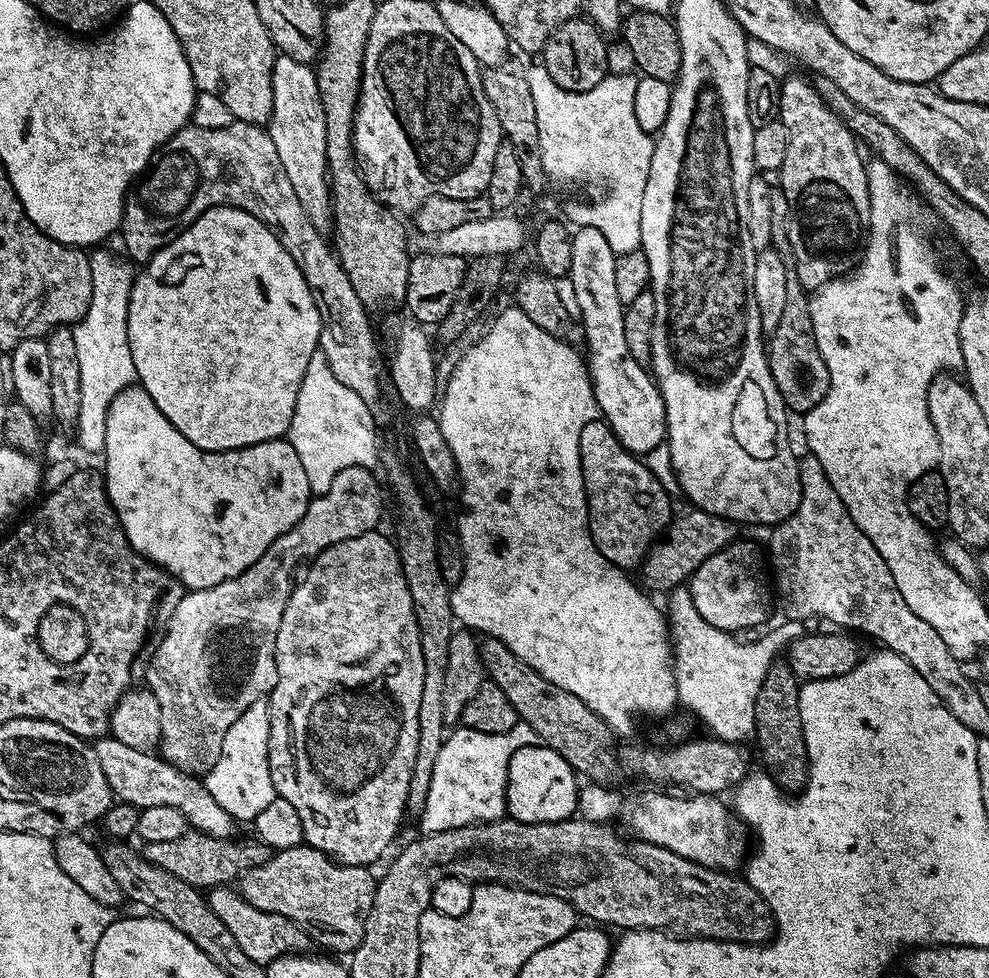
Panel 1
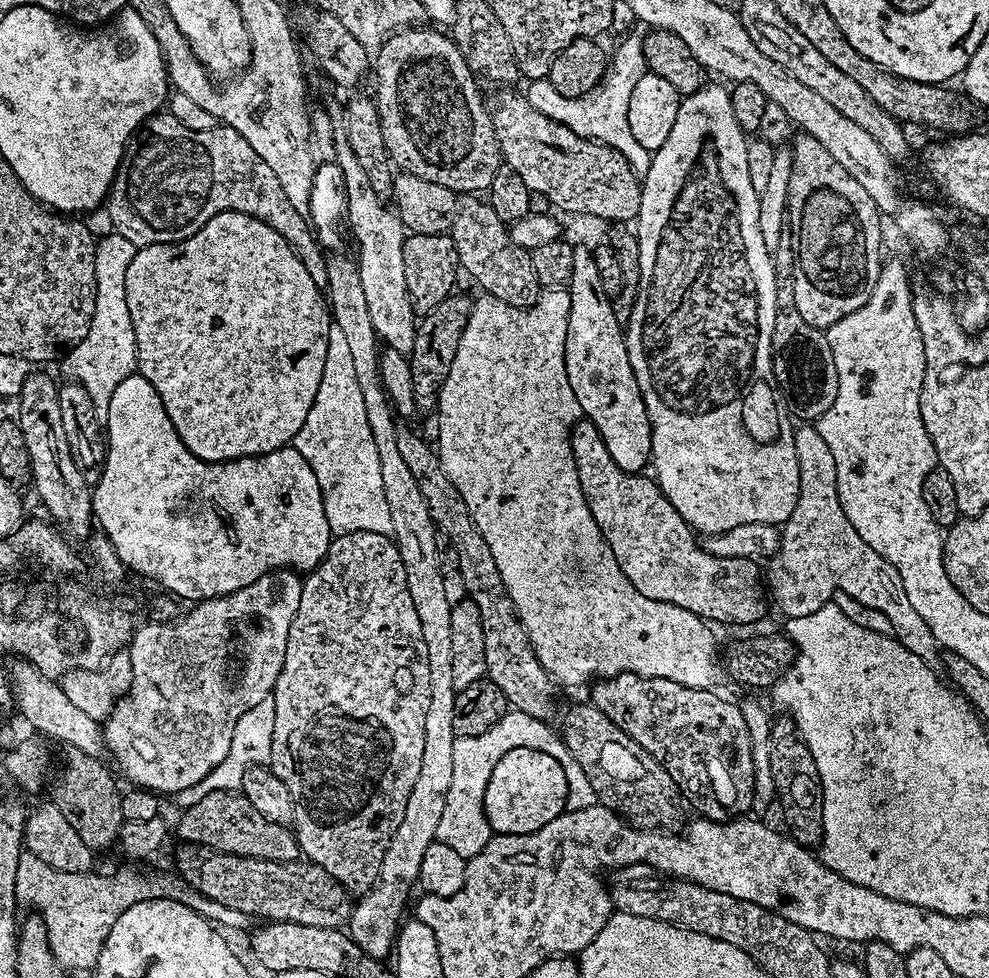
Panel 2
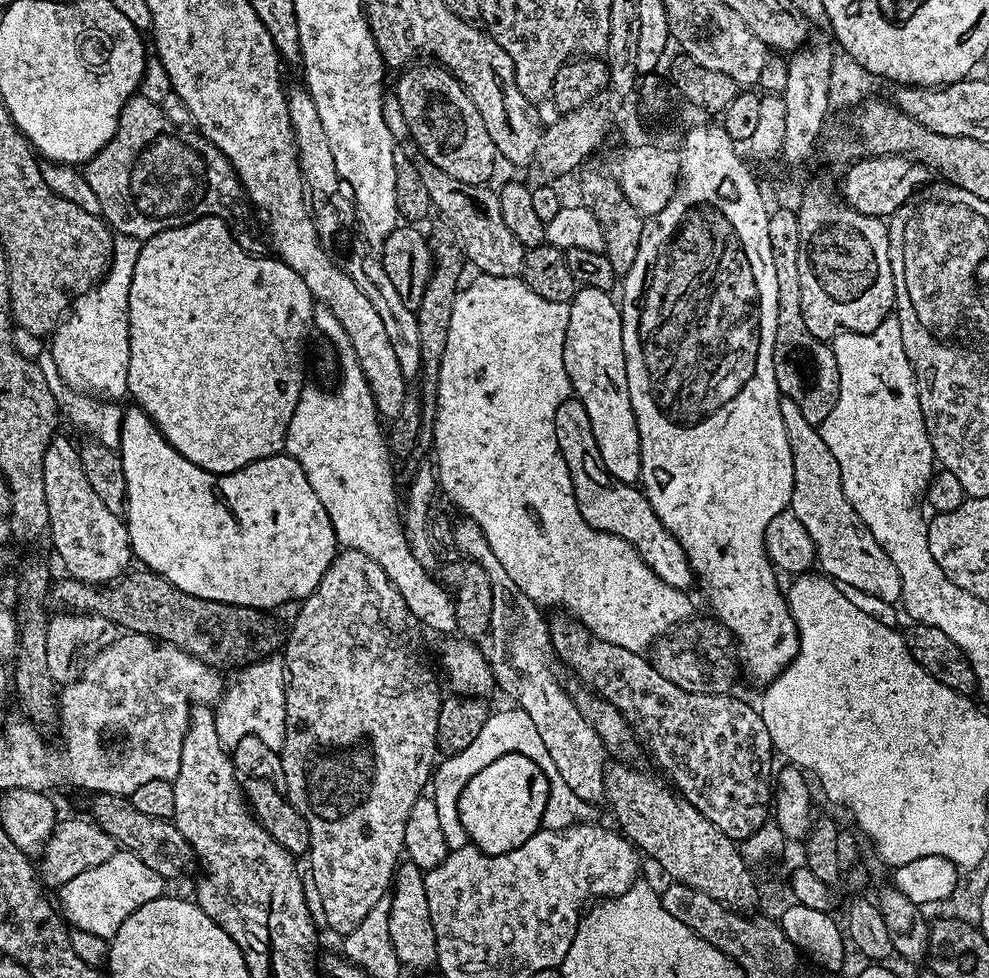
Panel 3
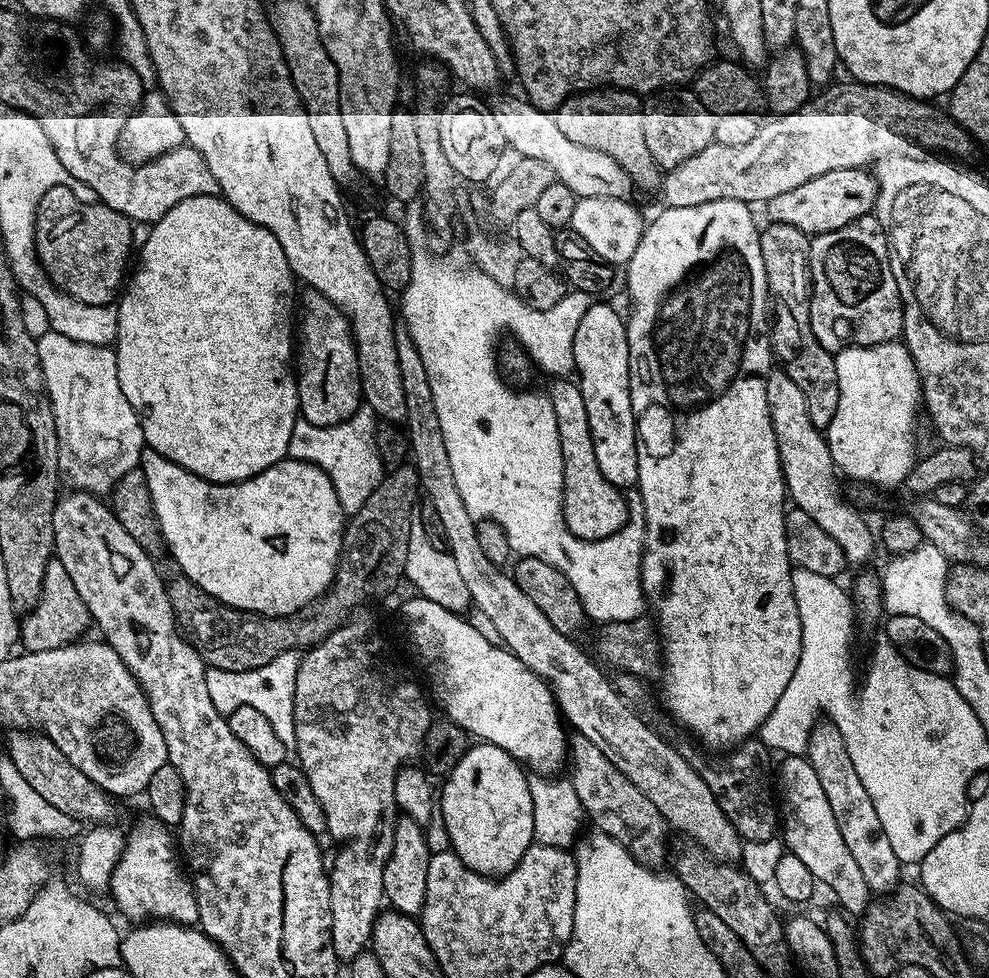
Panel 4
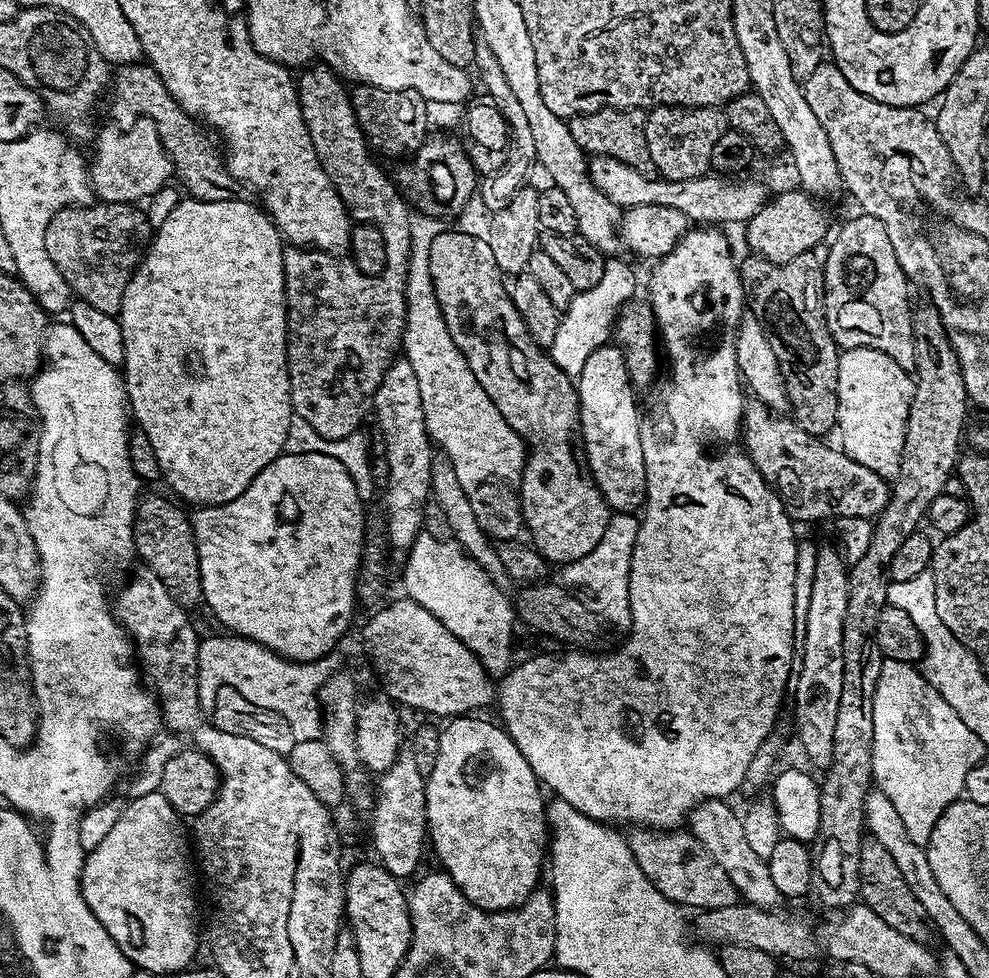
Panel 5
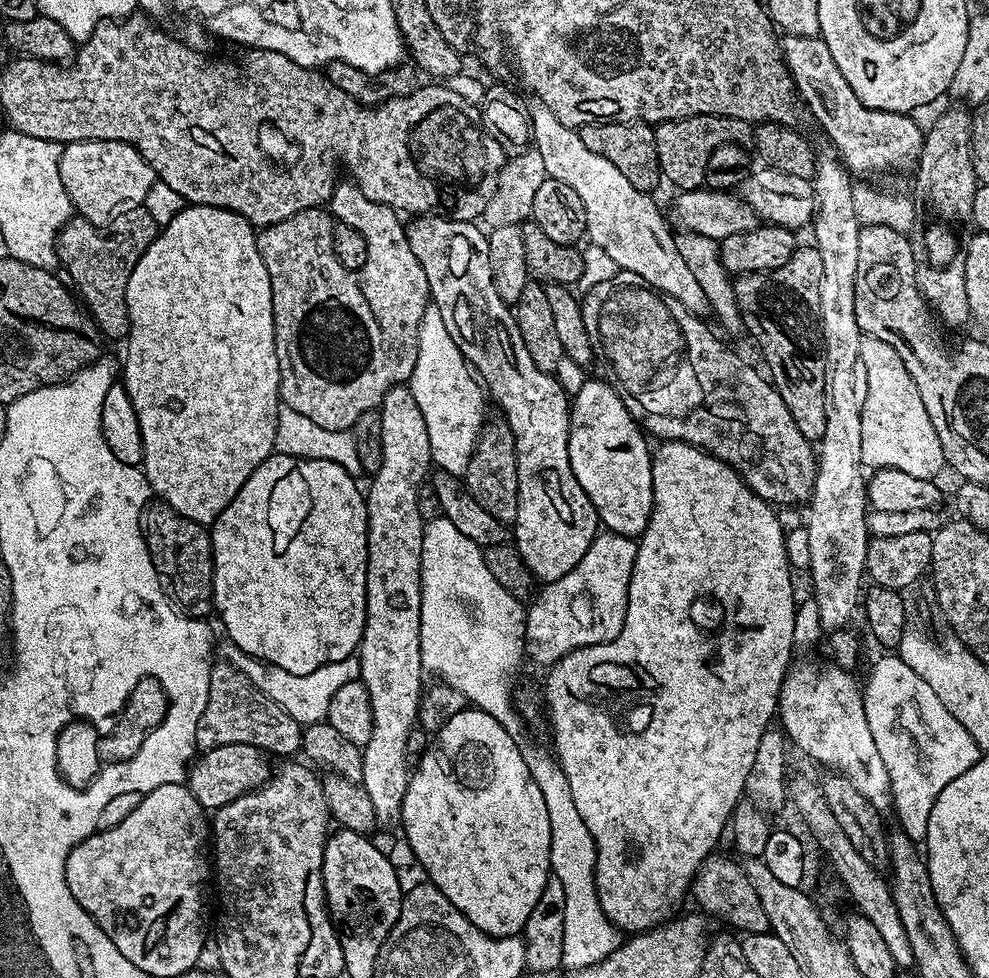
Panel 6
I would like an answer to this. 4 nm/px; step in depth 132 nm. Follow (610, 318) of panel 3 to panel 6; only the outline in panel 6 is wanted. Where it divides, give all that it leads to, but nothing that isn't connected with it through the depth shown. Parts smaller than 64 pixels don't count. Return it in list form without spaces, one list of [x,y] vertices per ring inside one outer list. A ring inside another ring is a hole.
[[[585,379],[580,392],[571,401],[568,418],[570,466],[574,470],[574,478],[578,478],[578,486],[586,490],[590,502],[595,506],[599,523],[603,527],[605,524],[608,532],[638,538],[646,530],[654,506],[653,453],[650,448],[648,452],[649,437],[641,431],[630,410],[624,405],[623,395],[609,384],[604,380]]]

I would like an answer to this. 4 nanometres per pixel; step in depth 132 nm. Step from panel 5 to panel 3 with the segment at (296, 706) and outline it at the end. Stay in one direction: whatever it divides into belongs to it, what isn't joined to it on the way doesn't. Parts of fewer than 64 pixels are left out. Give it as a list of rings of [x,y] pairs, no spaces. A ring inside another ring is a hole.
[[[273,654],[265,656],[264,659],[247,665],[241,672],[244,673],[241,674],[240,680],[234,681],[229,688],[227,685],[226,691],[218,700],[220,708],[217,707],[215,709],[216,729],[218,730],[220,745],[231,750],[238,746],[238,742],[242,742],[242,738],[257,736],[262,738],[262,742],[266,742],[266,746],[278,750],[282,746],[284,735],[286,734],[286,698],[284,697],[286,669],[283,655]]]

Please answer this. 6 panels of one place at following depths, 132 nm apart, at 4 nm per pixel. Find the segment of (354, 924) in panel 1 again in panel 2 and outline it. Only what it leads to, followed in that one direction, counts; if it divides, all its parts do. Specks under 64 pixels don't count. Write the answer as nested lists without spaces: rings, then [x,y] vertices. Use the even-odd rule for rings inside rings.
[[[202,844],[179,845],[176,852],[175,871],[198,894],[205,896],[213,905],[221,904],[232,912],[241,912],[244,916],[261,916],[264,922],[273,920],[289,920],[298,922],[302,926],[322,926],[323,928],[343,929],[348,922],[348,916],[352,912],[353,901],[350,894],[337,882],[322,866],[305,862],[303,859],[290,862],[274,862],[273,860],[259,860],[253,856],[235,856],[225,852],[216,852],[212,848],[206,848]]]

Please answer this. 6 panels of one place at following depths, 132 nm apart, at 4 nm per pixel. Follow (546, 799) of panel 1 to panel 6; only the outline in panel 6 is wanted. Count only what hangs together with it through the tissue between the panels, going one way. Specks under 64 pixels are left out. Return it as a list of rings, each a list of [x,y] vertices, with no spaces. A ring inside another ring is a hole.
[[[465,706],[439,728],[431,737],[418,763],[411,769],[399,823],[404,824],[404,836],[408,839],[408,848],[416,855],[417,862],[424,867],[424,872],[428,875],[425,877],[475,928],[482,930],[487,936],[520,936],[523,933],[531,912],[542,898],[542,892],[546,890],[548,877],[552,871],[550,814],[546,810],[545,800],[542,799],[542,790],[538,790],[538,782],[534,782],[530,774],[530,766],[526,766],[526,758],[522,758],[514,738],[506,734],[506,730],[497,720],[490,718],[490,714],[486,714],[481,708]]]

